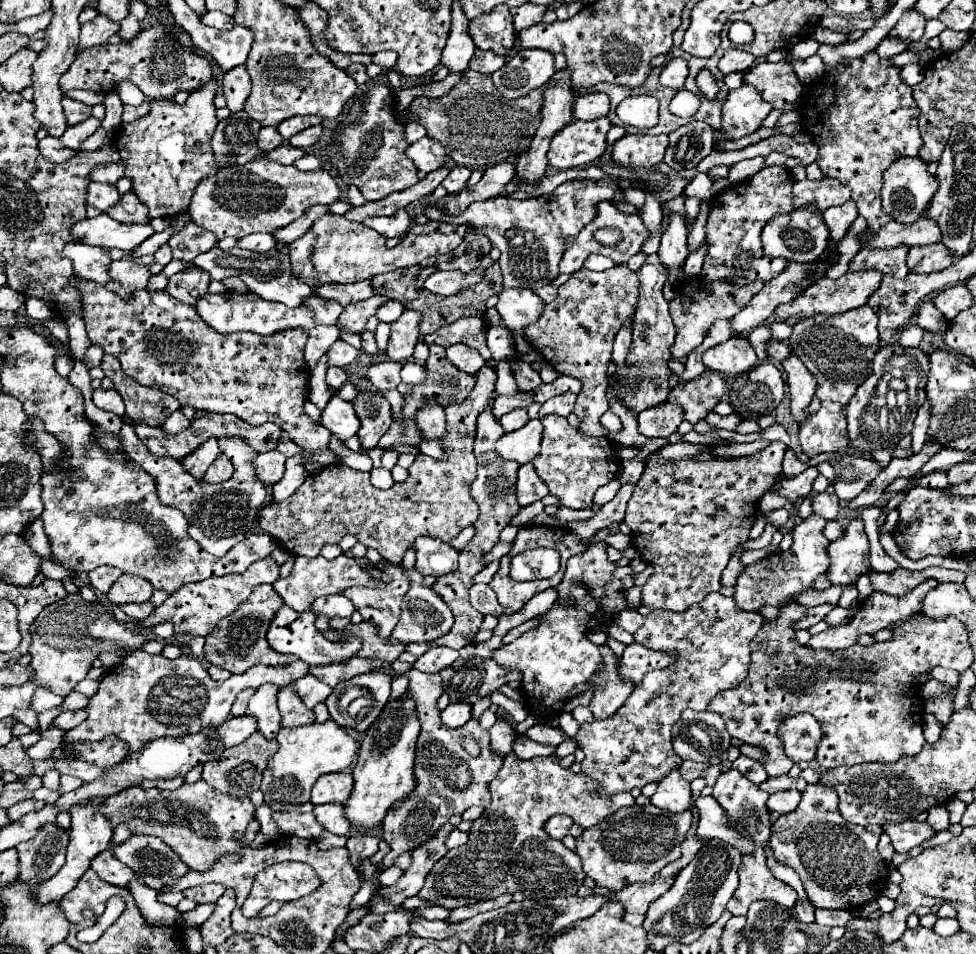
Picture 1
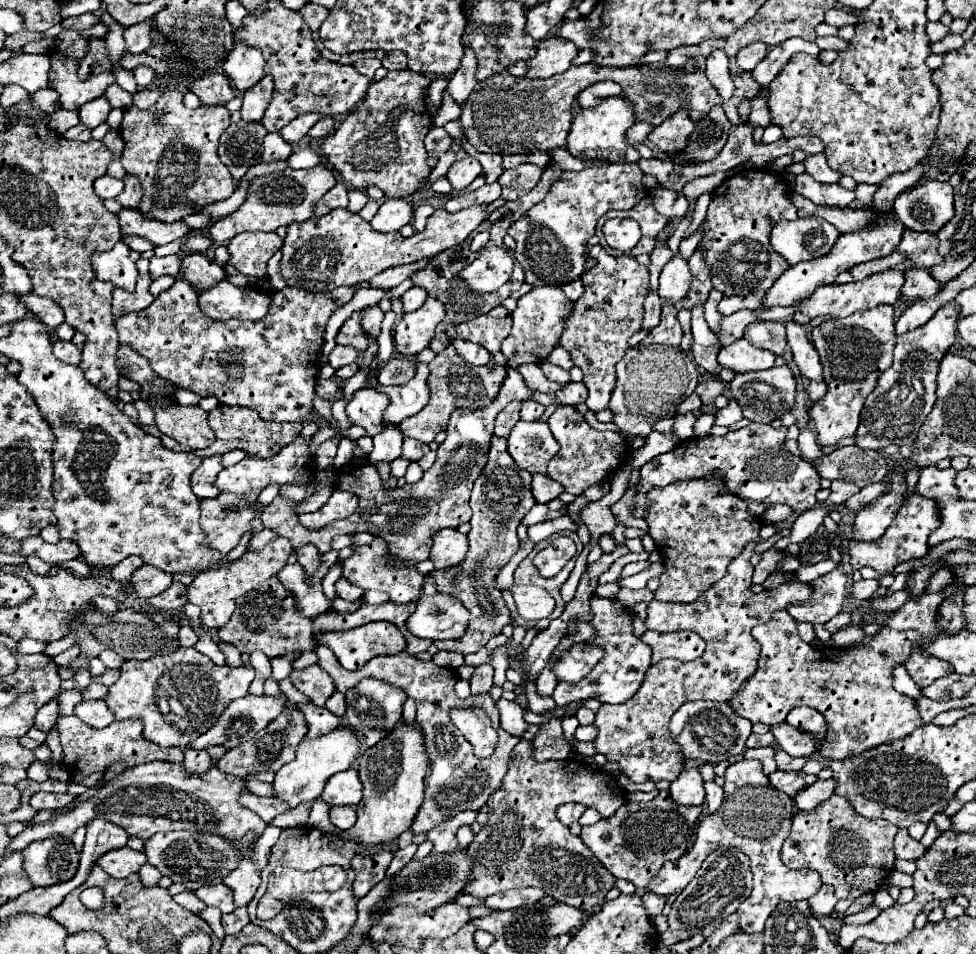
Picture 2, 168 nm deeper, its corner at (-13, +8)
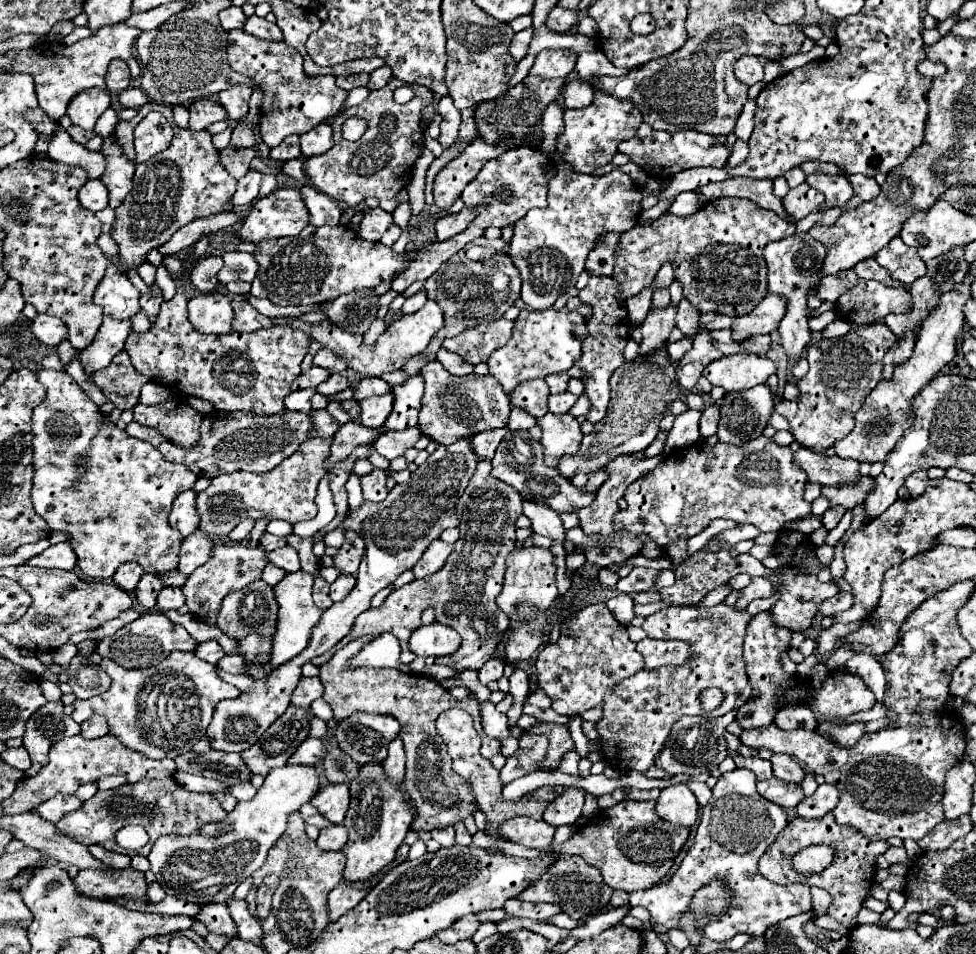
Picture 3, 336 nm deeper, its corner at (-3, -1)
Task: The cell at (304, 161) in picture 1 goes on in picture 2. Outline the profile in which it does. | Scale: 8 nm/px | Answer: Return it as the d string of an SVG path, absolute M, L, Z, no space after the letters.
M298 149L288 159L288 165L292 169L310 169L310 167L316 167L320 163L322 163L322 155L314 153L312 149Z

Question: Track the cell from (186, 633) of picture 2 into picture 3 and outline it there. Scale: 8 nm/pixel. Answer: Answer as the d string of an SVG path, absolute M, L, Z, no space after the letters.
M210 640L210 642L200 644L200 646L196 648L196 654L198 654L198 658L202 658L202 660L206 660L206 662L216 664L226 652L222 650L222 646L220 646L216 640Z

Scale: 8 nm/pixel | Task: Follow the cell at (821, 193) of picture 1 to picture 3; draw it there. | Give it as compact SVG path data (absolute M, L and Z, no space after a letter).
M808 184L790 188L790 192L782 198L782 206L784 206L786 214L794 220L802 220L804 216L816 212L822 202L824 202L824 196Z

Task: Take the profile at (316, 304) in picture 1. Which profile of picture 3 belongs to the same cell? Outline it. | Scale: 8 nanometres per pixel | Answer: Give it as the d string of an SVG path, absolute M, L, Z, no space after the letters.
M176 294L170 302L162 304L160 316L156 324L146 334L130 334L126 338L126 352L134 364L134 368L162 384L166 388L178 390L186 396L208 400L222 412L248 410L254 414L280 414L284 412L284 398L290 394L290 384L302 372L300 364L308 354L308 334L302 330L292 330L290 326L272 326L268 330L258 330L252 334L200 334L188 322L186 298Z

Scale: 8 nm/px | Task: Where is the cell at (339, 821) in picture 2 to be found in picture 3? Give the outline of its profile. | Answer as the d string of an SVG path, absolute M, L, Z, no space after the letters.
M334 824L330 828L320 830L320 836L316 838L316 846L324 852L338 852L344 848L346 842L346 826Z

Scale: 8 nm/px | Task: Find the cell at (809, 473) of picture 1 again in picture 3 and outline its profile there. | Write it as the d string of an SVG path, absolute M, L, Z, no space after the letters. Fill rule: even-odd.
M758 436L756 440L750 440L742 446L732 446L724 442L716 442L714 446L708 442L698 442L690 448L678 448L666 456L662 464L658 464L646 478L636 480L626 490L626 510L620 510L612 524L614 532L612 538L606 540L600 534L588 536L582 534L584 540L584 556L590 564L596 564L598 568L606 568L614 562L624 562L630 556L639 554L644 542L638 538L640 534L646 534L650 540L654 540L660 548L670 546L672 542L680 538L692 538L706 530L712 520L716 518L728 518L738 524L752 524L760 532L780 532L786 522L790 520L802 520L810 516L810 504L804 500L804 486L808 478L804 478L804 472L796 462L792 462L792 450L786 446L778 446L772 438ZM620 530L626 530L626 536L620 536Z

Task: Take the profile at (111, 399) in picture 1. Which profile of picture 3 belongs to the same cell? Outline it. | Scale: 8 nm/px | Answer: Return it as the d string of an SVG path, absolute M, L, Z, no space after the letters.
M286 410L284 414L272 414L272 416L256 416L256 414L244 414L244 412L212 412L208 416L204 416L202 422L202 438L200 442L196 442L196 446L192 450L184 450L172 442L168 442L168 438L164 438L164 434L158 434L154 428L142 426L138 422L128 424L126 432L134 438L146 440L150 442L156 450L160 450L160 454L168 460L168 462L178 462L188 466L198 478L206 476L206 478L214 478L220 474L228 474L228 472L236 472L236 470L248 470L248 472L268 472L272 468L276 468L284 458L292 456L302 442L306 442L310 438L310 430L312 430L312 416L310 412L290 412Z

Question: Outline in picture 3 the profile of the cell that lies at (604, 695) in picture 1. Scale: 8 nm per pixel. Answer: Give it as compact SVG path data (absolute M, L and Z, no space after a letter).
M604 602L588 604L564 622L560 624L560 640L548 644L536 660L538 686L552 698L552 708L558 714L582 714L602 704L608 688L646 668L644 658L636 652L636 644L628 638L626 626L612 616Z

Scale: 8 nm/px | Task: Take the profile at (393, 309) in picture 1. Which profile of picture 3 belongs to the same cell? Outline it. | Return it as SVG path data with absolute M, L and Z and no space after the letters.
M420 290L420 292L416 292L414 296L410 296L410 298L406 298L406 302L404 302L404 306L402 306L402 314L412 314L412 312L416 312L416 310L420 310L424 304L426 304L426 294L424 294L424 290Z

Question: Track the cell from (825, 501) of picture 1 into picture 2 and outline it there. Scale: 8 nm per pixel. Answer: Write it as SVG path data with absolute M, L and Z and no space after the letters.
M832 481L832 487L830 487L830 497L828 501L834 503L834 505L842 505L848 497L852 497L854 493L858 493L860 489L852 483L844 483L844 481Z

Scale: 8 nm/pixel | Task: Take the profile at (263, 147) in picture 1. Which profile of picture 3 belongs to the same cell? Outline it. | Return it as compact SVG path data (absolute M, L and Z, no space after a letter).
M250 170L244 178L238 180L238 190L234 194L234 206L248 206L258 198L258 190L260 190L260 180L262 174Z

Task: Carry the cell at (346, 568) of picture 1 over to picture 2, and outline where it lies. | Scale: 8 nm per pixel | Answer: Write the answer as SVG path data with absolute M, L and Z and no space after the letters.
M304 545L304 547L296 549L296 553L298 553L298 563L304 567L308 579L314 577L314 573L322 565L322 555L318 553L318 549L314 545Z

